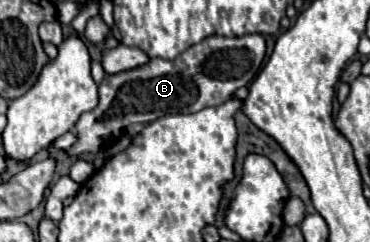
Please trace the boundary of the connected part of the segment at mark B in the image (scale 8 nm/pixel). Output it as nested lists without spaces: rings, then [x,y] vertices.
[[[247,34],[241,38],[209,36],[175,60],[153,58],[147,66],[105,76],[99,84],[99,104],[91,112],[85,112],[75,124],[77,142],[67,154],[71,158],[95,156],[101,144],[109,142],[111,136],[117,136],[117,132],[129,124],[149,124],[165,114],[193,114],[207,106],[225,104],[237,88],[247,86],[257,76],[265,50],[265,38],[261,34]]]

